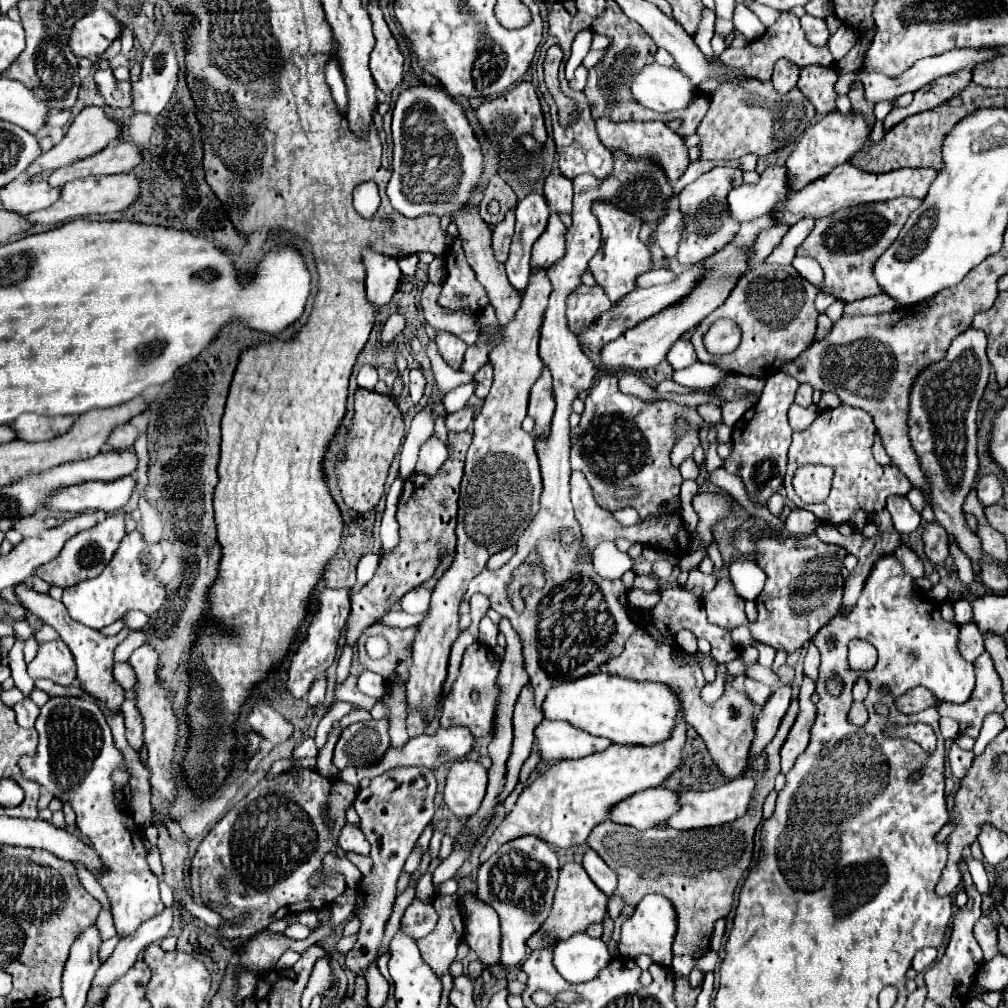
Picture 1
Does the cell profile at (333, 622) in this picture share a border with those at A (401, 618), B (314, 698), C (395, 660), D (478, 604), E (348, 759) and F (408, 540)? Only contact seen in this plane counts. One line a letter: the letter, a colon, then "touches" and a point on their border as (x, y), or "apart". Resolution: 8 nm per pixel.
A: apart
B: touches (312, 683)
C: apart
D: apart
E: apart
F: touches (349, 607)

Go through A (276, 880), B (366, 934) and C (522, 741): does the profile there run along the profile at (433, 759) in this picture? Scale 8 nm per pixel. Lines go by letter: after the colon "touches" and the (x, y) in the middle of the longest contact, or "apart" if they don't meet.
A: touches (348, 783)
B: touches (404, 766)
C: apart

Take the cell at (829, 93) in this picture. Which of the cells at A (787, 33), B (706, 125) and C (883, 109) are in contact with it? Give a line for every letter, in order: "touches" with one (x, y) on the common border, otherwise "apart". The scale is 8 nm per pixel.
A: touches (817, 65)
B: touches (808, 98)
C: apart

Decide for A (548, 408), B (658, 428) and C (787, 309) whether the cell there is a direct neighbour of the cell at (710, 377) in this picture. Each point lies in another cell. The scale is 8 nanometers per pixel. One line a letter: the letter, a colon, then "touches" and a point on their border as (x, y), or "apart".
A: apart
B: apart
C: touches (715, 365)

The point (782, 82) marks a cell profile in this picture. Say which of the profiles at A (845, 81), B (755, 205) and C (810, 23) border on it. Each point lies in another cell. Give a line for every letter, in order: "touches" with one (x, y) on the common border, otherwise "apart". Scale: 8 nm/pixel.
A: apart
B: apart
C: apart

